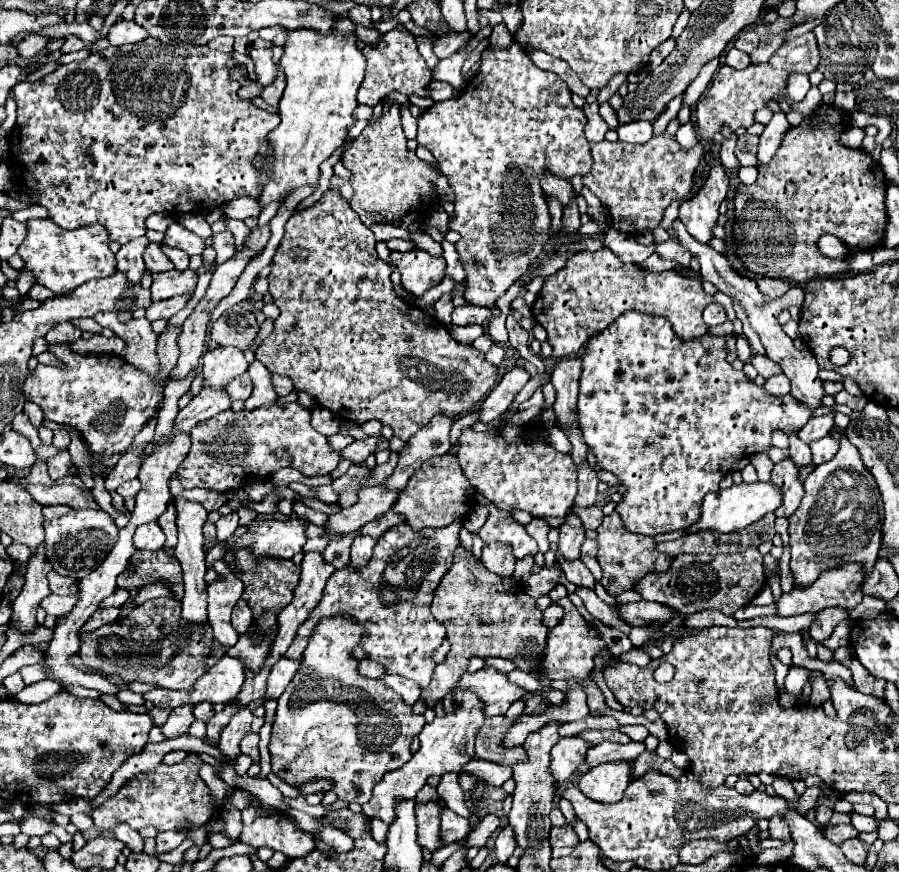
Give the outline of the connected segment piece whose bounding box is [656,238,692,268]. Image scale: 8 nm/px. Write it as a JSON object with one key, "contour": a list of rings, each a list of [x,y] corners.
{"contour":[[[670,238],[664,244],[656,244],[656,254],[662,256],[662,258],[666,258],[666,260],[676,260],[684,268],[688,268],[690,260],[692,260],[692,254],[688,254],[688,250],[684,250],[678,244],[678,240],[674,240],[674,238]]]}

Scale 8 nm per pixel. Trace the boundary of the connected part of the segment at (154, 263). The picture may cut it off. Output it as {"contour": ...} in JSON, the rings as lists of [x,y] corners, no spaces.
{"contour":[[[160,242],[148,244],[148,248],[144,250],[144,262],[146,262],[146,270],[150,270],[150,272],[166,272],[166,270],[174,268],[174,264],[168,260],[168,256],[164,256]]]}

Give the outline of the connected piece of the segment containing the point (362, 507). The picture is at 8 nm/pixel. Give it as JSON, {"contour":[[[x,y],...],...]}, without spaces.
{"contour":[[[370,486],[358,492],[358,502],[338,514],[332,514],[326,528],[328,534],[350,534],[356,528],[362,528],[364,524],[376,520],[378,516],[384,516],[392,508],[392,504],[398,500],[400,490],[392,492],[384,486]]]}

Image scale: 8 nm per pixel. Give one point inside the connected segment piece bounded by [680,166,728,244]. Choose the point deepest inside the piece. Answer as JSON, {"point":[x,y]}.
{"point":[700,214]}

